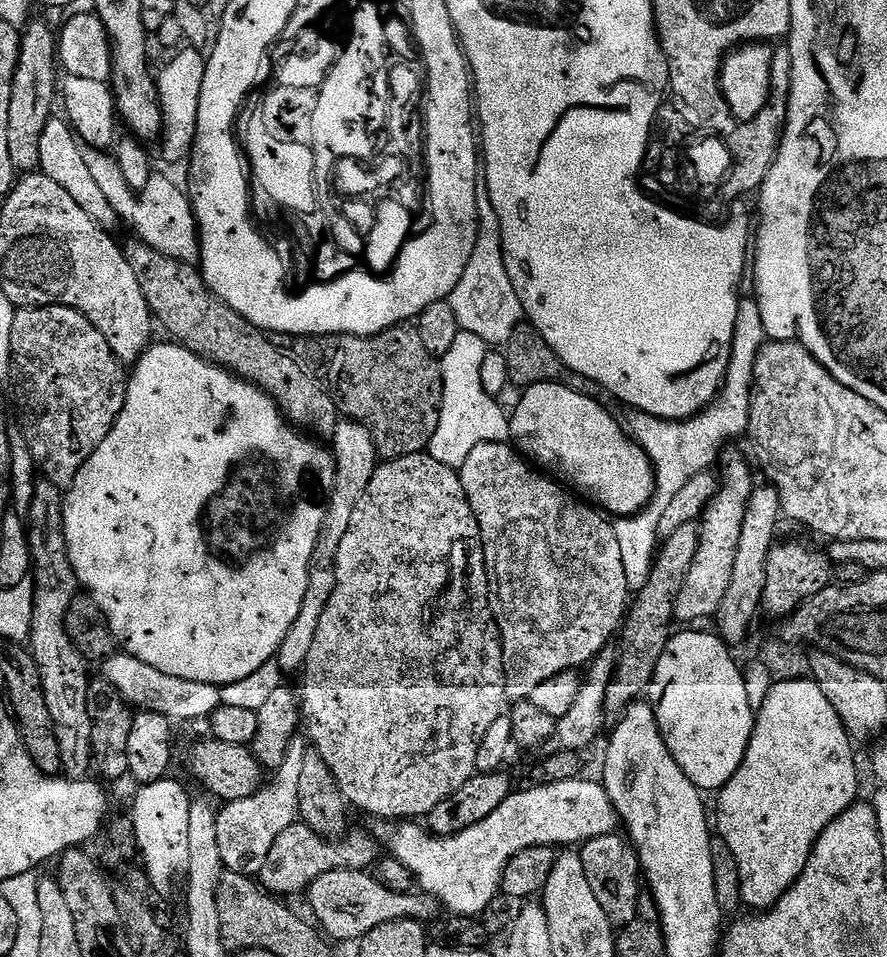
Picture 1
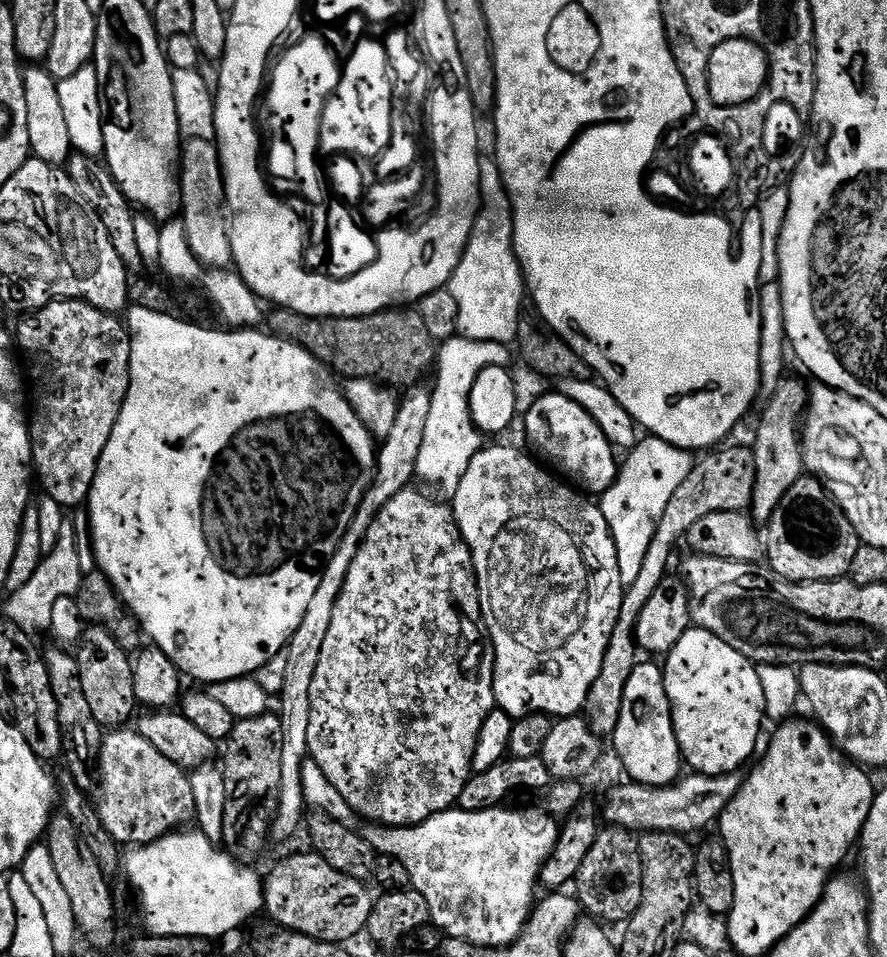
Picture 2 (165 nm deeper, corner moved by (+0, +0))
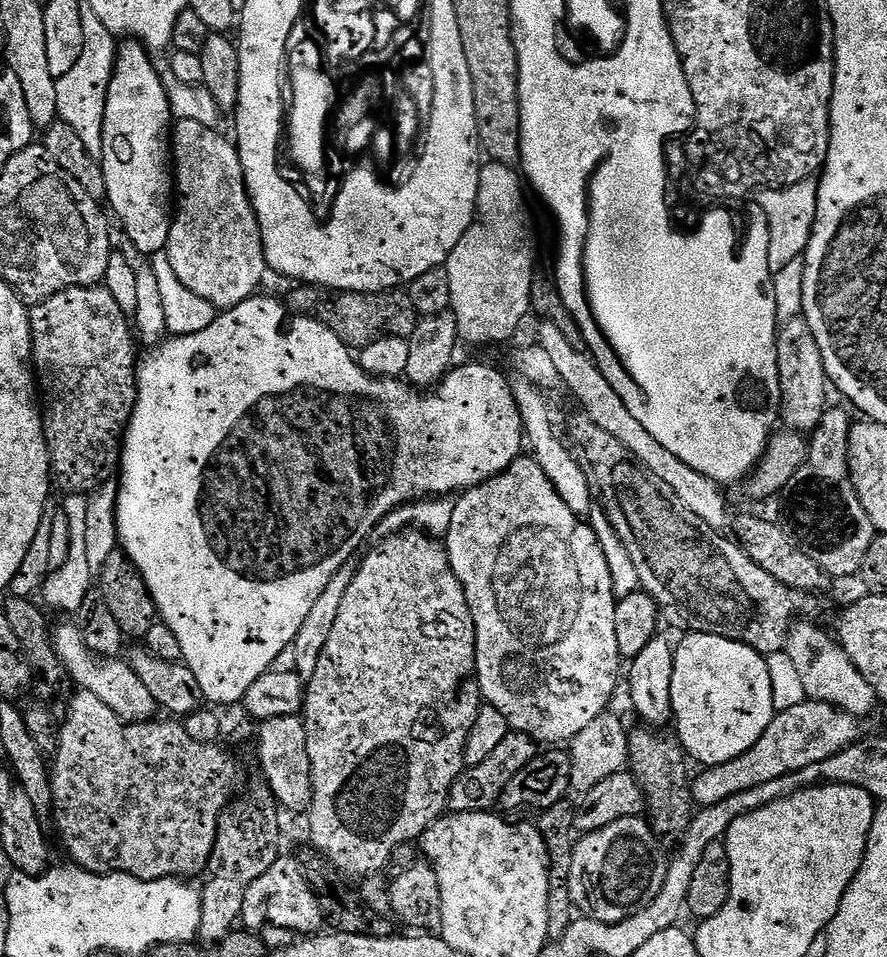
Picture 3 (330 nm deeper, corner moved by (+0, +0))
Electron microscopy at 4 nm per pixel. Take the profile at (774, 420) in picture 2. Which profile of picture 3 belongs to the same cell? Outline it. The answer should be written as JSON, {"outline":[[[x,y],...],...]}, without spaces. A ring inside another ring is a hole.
{"outline":[[[802,318],[779,325],[776,345],[778,346],[778,374],[780,375],[780,419],[783,427],[801,434],[810,434],[818,427],[830,404],[828,401],[830,381],[826,374],[826,366],[822,362],[822,350],[818,350],[814,333]]]}

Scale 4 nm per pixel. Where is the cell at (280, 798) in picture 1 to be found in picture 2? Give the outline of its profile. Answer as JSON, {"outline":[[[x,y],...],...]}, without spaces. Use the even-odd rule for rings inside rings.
{"outline":[[[420,384],[410,388],[403,395],[399,403],[399,412],[395,416],[393,429],[381,443],[377,455],[376,477],[360,503],[355,518],[351,520],[334,558],[330,558],[330,562],[324,567],[322,582],[318,582],[318,590],[310,601],[309,608],[306,609],[306,615],[302,617],[302,626],[298,626],[298,630],[294,630],[294,634],[288,639],[286,682],[282,685],[278,697],[278,703],[280,703],[278,715],[284,721],[284,745],[282,746],[284,769],[282,770],[282,786],[280,787],[280,805],[276,811],[276,821],[272,823],[271,835],[275,839],[276,836],[280,840],[290,839],[295,834],[296,827],[299,824],[301,827],[306,816],[306,805],[300,790],[300,766],[309,759],[310,686],[314,683],[314,673],[318,671],[318,658],[322,658],[322,645],[326,642],[326,633],[329,632],[330,621],[334,618],[334,606],[342,594],[342,586],[346,582],[350,562],[354,562],[360,544],[366,533],[369,532],[374,518],[390,498],[394,498],[395,494],[409,487],[412,480],[415,479],[418,451],[421,450],[423,435],[426,432],[426,421],[430,416],[431,401],[431,391]]]}

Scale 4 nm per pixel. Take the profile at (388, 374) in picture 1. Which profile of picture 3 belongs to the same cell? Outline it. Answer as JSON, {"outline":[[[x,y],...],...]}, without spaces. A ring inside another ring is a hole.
{"outline":[[[296,286],[286,299],[289,313],[309,316],[325,324],[349,349],[359,350],[378,342],[385,336],[403,336],[408,338],[415,330],[418,317],[414,302],[410,302],[407,291],[391,292],[334,292],[315,286]]]}

